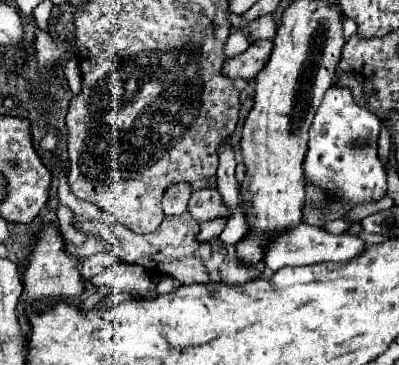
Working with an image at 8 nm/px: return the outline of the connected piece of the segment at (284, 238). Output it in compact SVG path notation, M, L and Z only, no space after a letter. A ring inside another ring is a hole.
M301 222L295 228L289 228L285 234L277 234L277 238L269 238L265 266L271 270L279 270L283 266L305 266L305 264L319 264L319 262L345 262L361 254L365 248L363 240L353 234L329 234L319 226L309 226Z

